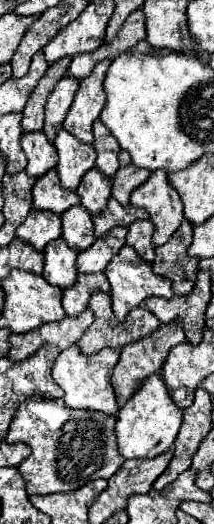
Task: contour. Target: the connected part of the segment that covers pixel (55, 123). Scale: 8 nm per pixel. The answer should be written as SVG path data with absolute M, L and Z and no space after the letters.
M65 76L57 82L55 90L49 94L45 104L45 128L43 128L49 142L53 142L57 132L63 128L65 114L71 108L77 88L79 88L79 80Z

